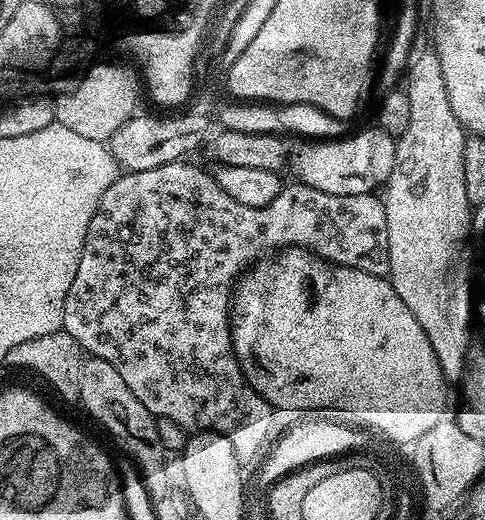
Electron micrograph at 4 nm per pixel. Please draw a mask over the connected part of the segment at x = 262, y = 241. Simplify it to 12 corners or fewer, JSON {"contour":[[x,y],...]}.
{"contour":[[189,162],[118,175],[61,327],[249,466],[275,409],[231,293],[305,248],[388,277],[380,195],[252,208]]}

